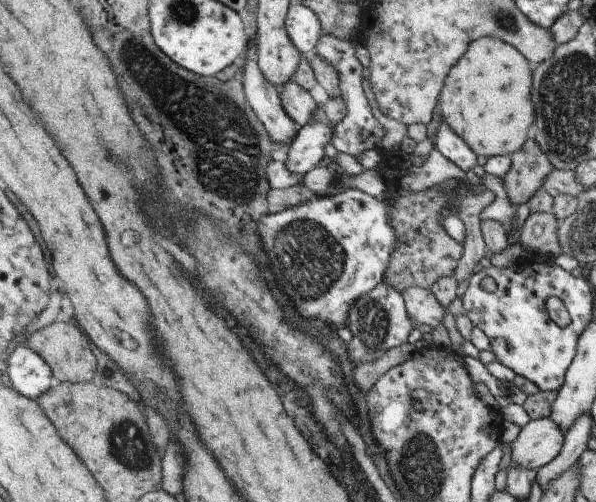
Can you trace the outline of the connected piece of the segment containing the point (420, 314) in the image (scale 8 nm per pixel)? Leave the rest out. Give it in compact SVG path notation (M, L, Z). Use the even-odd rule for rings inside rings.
M410 287L403 292L408 314L415 325L429 325L431 328L441 325L445 317L445 308L437 301L431 289Z

